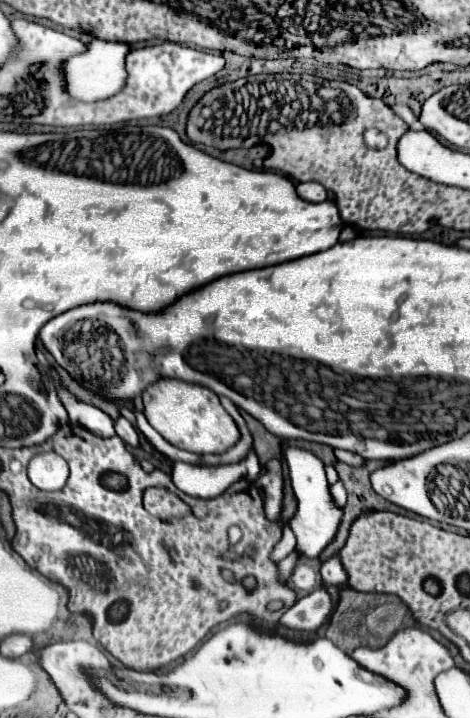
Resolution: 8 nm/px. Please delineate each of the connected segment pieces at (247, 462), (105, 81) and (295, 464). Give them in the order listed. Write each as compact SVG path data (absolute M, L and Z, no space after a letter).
M252 451L239 463L220 465L220 467L174 463L172 481L180 491L192 497L212 499L242 478L252 483L258 477L258 471L260 471L260 463L256 453Z
M92 39L88 43L88 51L76 57L70 57L64 63L64 73L68 81L68 93L80 101L98 101L108 99L114 93L118 93L124 87L126 69L124 69L124 57L128 53L126 43L112 43L102 39Z
M288 447L286 461L288 461L288 469L290 469L292 489L294 489L294 495L298 499L298 509L296 509L294 517L290 519L290 527L294 529L294 535L298 541L296 551L302 557L316 559L324 551L324 547L334 539L344 511L340 507L336 507L336 503L330 495L330 485L326 481L324 463L316 455L312 455L310 451L298 449L298 447Z

